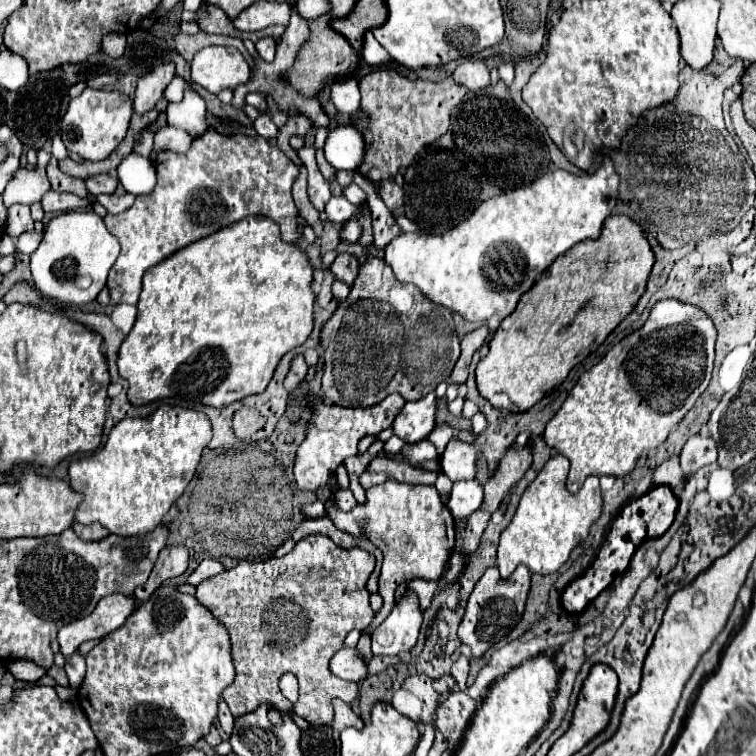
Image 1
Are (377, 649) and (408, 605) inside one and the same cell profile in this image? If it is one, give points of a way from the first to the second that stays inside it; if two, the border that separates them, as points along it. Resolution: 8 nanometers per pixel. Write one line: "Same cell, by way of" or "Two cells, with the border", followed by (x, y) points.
Same cell, by way of (380, 650), (394, 647)

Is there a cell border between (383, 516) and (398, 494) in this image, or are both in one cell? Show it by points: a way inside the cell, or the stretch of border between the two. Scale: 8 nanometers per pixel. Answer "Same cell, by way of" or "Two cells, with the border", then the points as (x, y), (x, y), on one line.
Same cell, by way of (382, 515)

